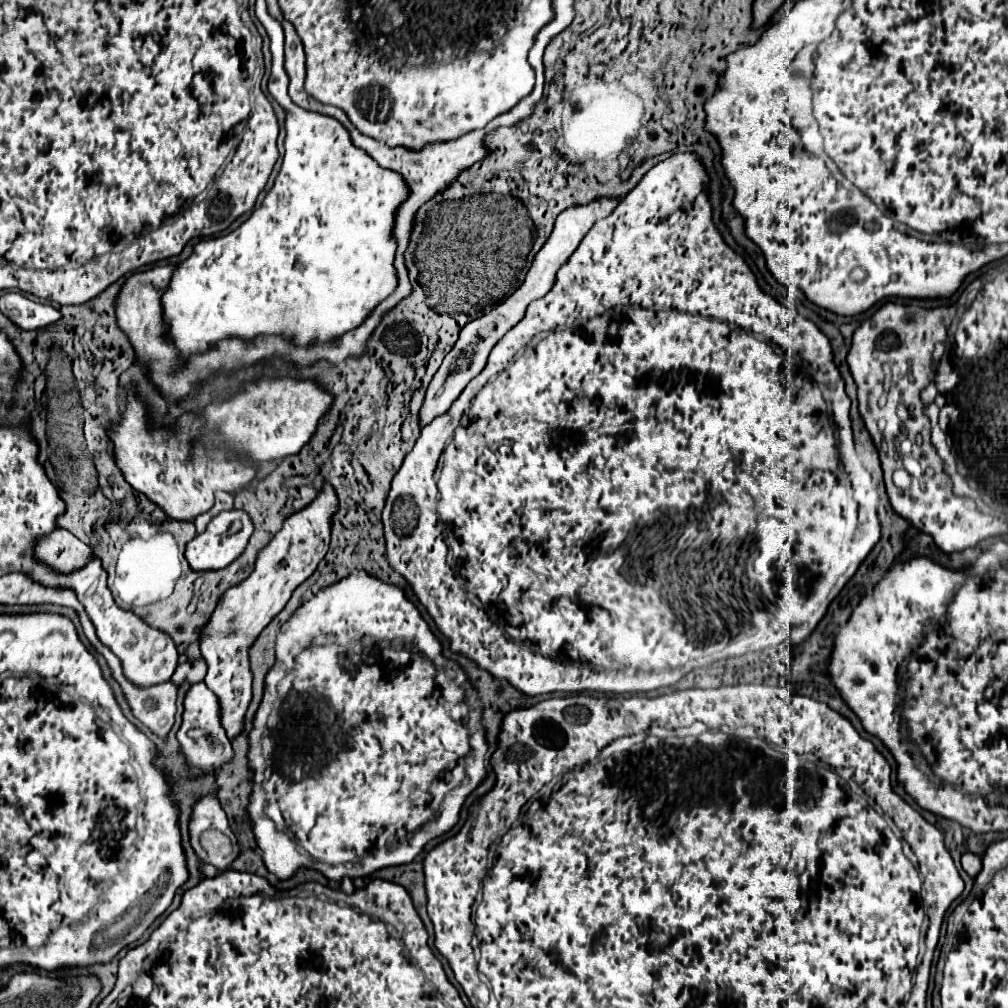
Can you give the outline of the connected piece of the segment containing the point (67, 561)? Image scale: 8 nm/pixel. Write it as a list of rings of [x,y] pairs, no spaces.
[[[56,529],[56,533],[40,539],[34,555],[48,561],[48,565],[58,567],[62,573],[70,573],[78,567],[84,567],[84,557],[92,557],[92,549],[80,539],[76,539],[72,533]]]

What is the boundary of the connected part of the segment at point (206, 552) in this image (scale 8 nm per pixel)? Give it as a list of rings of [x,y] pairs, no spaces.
[[[232,509],[232,511],[222,511],[212,521],[208,523],[206,531],[202,535],[196,535],[188,545],[186,545],[186,559],[194,571],[208,571],[208,569],[224,569],[230,565],[236,557],[242,555],[242,551],[248,545],[248,539],[254,531],[252,519],[248,519],[248,513],[242,509]]]

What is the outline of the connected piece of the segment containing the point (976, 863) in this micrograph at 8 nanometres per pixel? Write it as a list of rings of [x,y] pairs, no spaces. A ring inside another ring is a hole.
[[[966,851],[966,853],[962,855],[962,869],[964,869],[970,877],[976,877],[976,875],[980,873],[980,869],[982,869],[980,857],[974,855],[974,853],[970,853],[970,851]]]

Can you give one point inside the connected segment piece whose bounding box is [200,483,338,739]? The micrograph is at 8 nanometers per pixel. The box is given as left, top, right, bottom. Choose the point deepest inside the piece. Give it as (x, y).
(298, 547)

